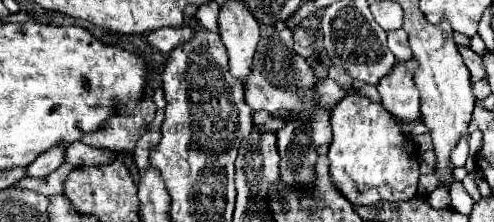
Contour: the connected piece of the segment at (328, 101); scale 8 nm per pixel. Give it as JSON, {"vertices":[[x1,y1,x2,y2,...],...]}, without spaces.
{"vertices":[[320,79,318,93,320,93,320,103,328,109,332,109,344,97,344,89,332,79]]}

